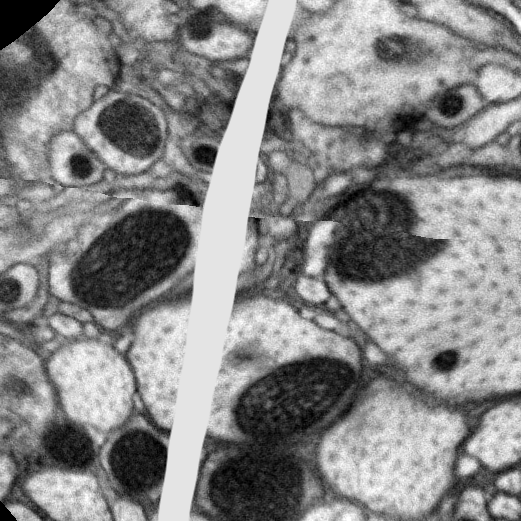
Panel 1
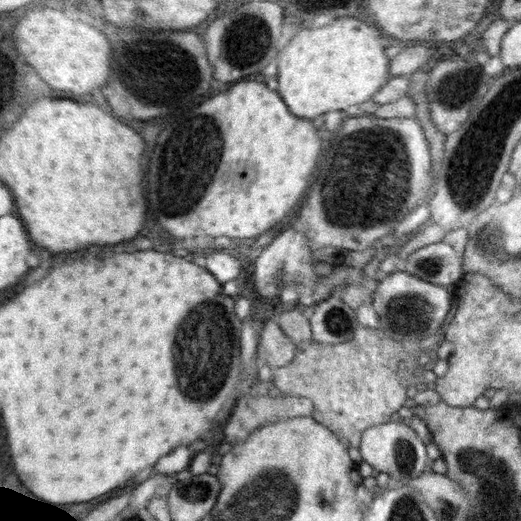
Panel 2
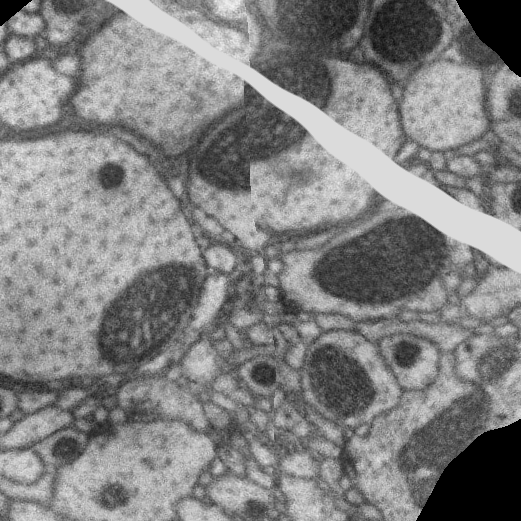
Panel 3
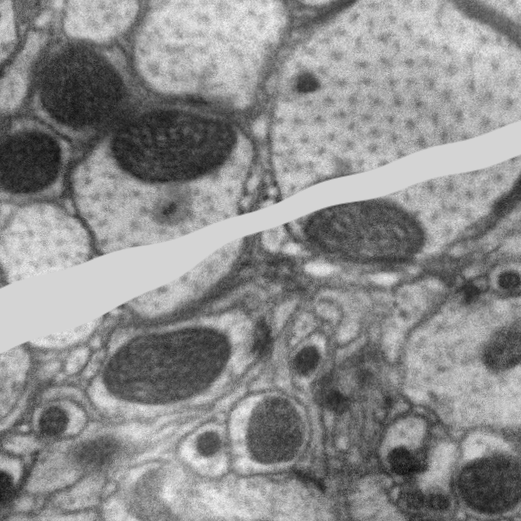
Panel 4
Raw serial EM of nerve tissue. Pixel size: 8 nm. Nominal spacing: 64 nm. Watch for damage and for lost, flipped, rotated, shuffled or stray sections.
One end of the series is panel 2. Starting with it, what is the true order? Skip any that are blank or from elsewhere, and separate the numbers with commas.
2, 4, 1, 3

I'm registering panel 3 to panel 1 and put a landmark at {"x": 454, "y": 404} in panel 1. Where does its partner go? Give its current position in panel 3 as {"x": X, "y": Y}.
{"x": 93, "y": 130}

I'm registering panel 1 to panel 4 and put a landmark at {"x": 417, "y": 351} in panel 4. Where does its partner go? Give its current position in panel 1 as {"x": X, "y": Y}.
{"x": 320, "y": 104}

